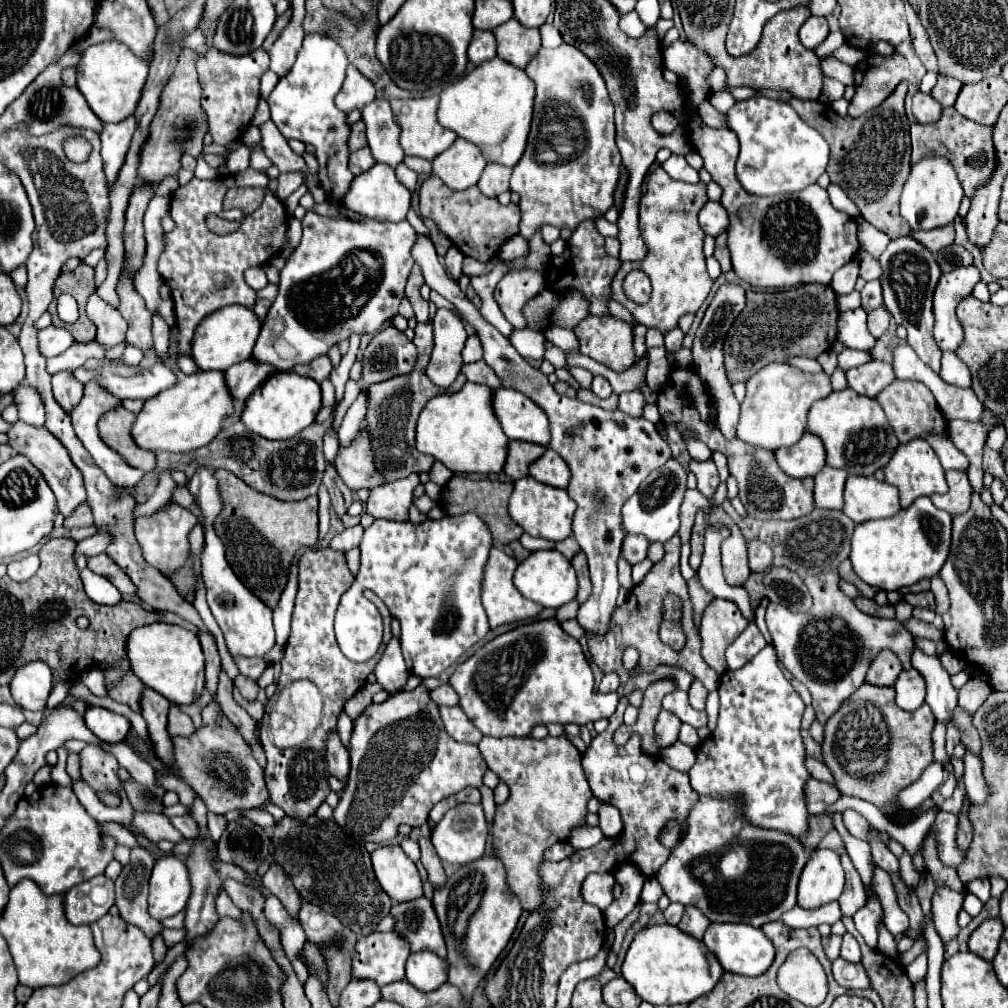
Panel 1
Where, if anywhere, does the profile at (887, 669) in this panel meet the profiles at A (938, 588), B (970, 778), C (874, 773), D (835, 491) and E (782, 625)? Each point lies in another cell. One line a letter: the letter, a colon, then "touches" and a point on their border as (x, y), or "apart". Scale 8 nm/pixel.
A: apart
B: apart
C: touches (877, 685)
D: apart
E: touches (877, 654)

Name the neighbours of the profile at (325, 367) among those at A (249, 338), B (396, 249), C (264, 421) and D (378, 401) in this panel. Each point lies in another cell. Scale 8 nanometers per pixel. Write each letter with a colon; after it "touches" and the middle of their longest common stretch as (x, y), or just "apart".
A: apart
B: touches (308, 361)
C: touches (306, 376)
D: apart

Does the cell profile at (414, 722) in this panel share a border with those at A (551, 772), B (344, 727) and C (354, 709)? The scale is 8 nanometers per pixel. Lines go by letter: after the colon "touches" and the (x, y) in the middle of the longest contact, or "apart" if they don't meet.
A: touches (483, 756)
B: touches (351, 735)
C: touches (362, 711)

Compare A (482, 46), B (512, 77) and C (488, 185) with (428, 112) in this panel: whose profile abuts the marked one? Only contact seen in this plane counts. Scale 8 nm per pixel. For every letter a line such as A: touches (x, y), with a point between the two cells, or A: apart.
A: apart
B: touches (445, 127)
C: apart

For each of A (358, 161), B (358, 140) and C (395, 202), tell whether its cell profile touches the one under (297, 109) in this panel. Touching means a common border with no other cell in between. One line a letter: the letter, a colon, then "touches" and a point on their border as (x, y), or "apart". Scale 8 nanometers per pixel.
A: touches (348, 166)
B: touches (347, 140)
C: touches (345, 190)

